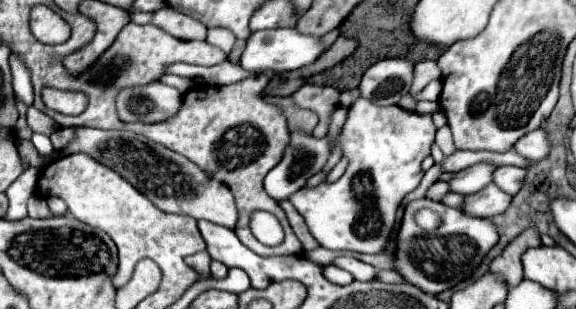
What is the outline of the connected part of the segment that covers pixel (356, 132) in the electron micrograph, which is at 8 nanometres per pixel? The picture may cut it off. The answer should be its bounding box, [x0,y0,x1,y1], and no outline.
[290,99,436,255]

